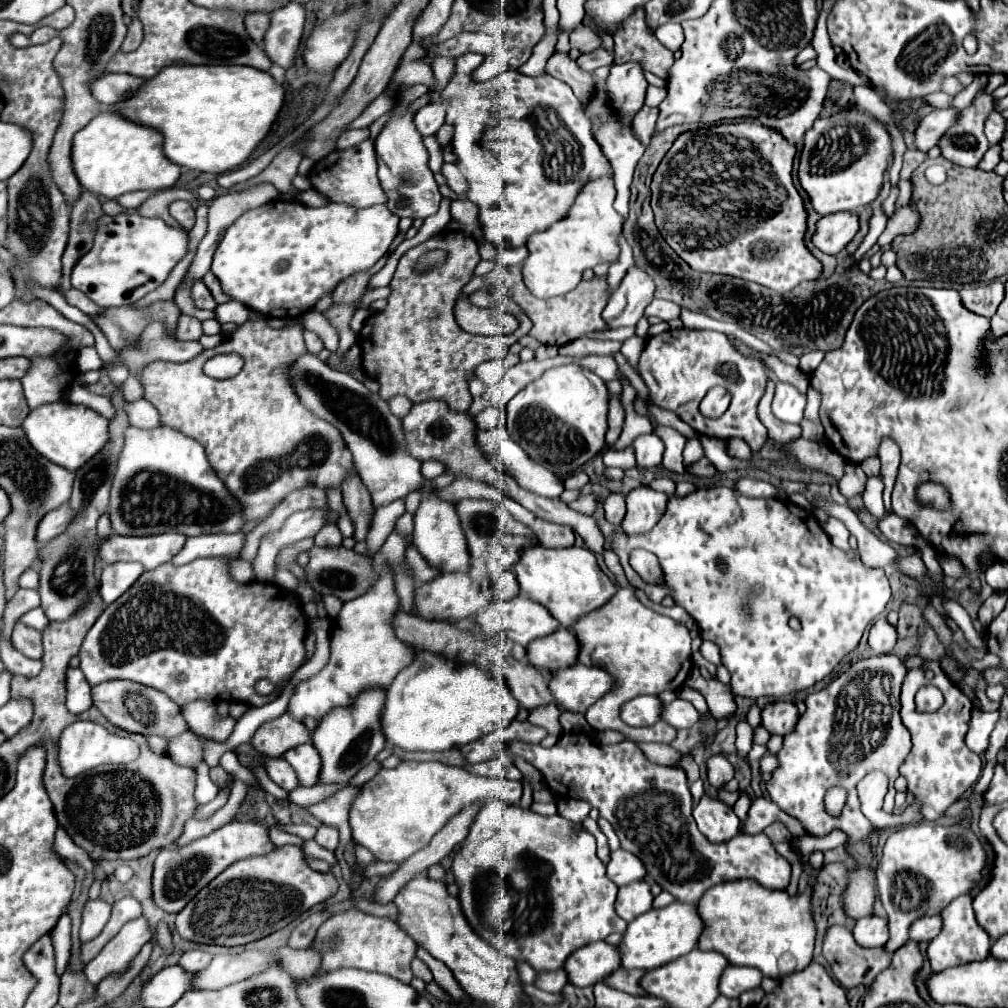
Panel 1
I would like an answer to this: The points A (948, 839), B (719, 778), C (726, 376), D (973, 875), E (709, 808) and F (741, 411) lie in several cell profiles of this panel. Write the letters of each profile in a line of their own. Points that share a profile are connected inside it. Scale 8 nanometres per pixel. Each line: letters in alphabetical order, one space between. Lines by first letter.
A D
B
C F
E

